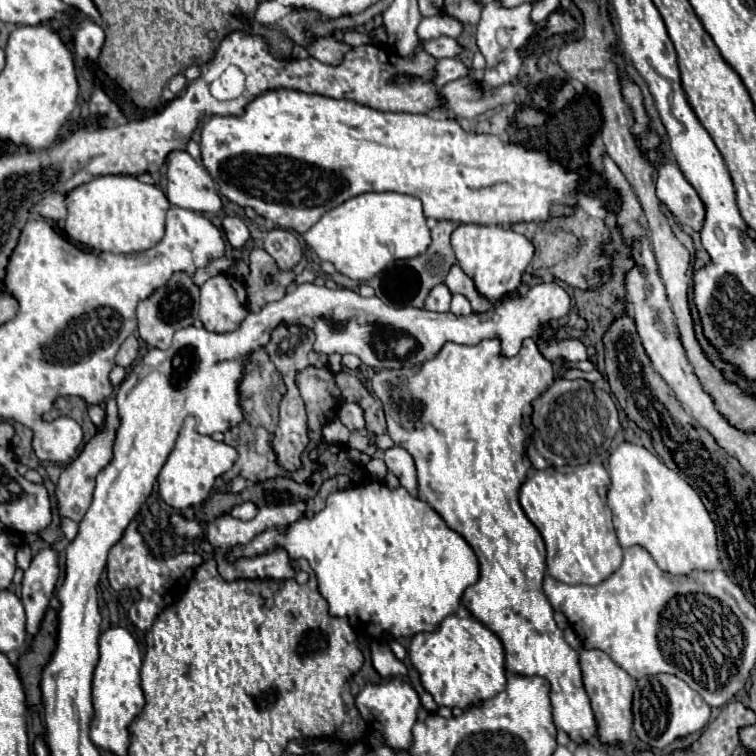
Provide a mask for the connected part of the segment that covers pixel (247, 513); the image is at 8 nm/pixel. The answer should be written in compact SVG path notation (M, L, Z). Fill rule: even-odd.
M244 502L240 506L234 506L230 514L234 518L240 518L240 520L252 520L252 516L256 516L256 512L258 512L258 508L254 502Z

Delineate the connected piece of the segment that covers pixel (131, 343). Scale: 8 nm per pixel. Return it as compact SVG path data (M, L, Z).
M128 336L122 342L122 346L120 346L118 354L116 354L116 364L128 368L128 366L132 366L132 362L136 360L136 356L138 356L138 340L134 336Z

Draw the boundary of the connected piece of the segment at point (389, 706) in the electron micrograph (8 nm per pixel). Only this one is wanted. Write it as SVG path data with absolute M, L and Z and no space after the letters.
M390 678L380 684L366 684L364 690L356 696L356 706L362 712L372 716L372 724L386 734L386 740L392 748L408 748L412 744L412 726L420 708L418 692L404 678Z

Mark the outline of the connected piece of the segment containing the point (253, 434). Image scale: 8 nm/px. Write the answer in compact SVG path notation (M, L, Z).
M258 348L256 352L252 352L248 362L244 364L238 396L240 396L240 406L244 410L244 420L238 426L230 428L226 432L226 440L224 440L226 444L230 444L238 450L238 458L232 468L232 472L236 476L246 478L248 482L264 482L264 480L276 478L276 476L286 476L286 478L292 478L294 482L306 482L316 470L320 470L318 462L308 460L306 454L302 458L304 468L298 472L286 472L274 460L274 452L270 448L270 434L268 434L268 412L272 412L270 416L276 416L280 396L284 396L284 380L280 376L280 372L276 370L276 366L272 364L272 360L268 358L264 348Z

